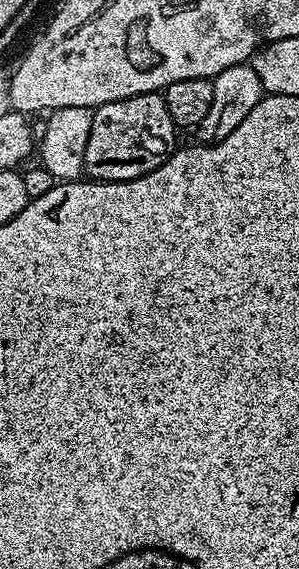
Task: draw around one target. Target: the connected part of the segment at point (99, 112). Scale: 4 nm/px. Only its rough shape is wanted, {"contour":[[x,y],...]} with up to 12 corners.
{"contour":[[159,92],[94,109],[83,172],[141,178],[177,147]]}

